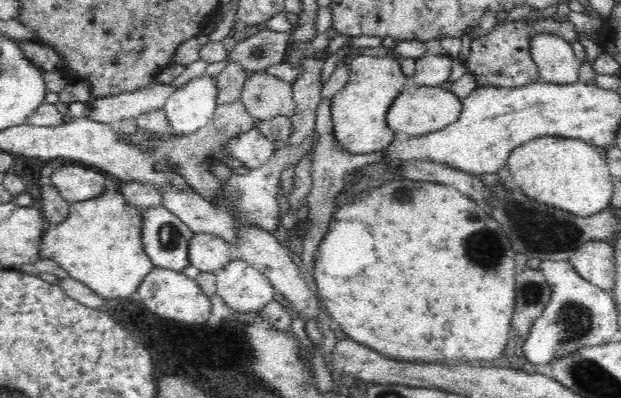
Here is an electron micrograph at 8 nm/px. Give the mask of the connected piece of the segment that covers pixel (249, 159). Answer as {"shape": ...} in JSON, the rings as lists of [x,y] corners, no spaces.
{"shape":[[[254,126],[248,132],[228,140],[224,151],[228,156],[233,156],[236,164],[255,169],[260,168],[273,155],[274,145]]]}

